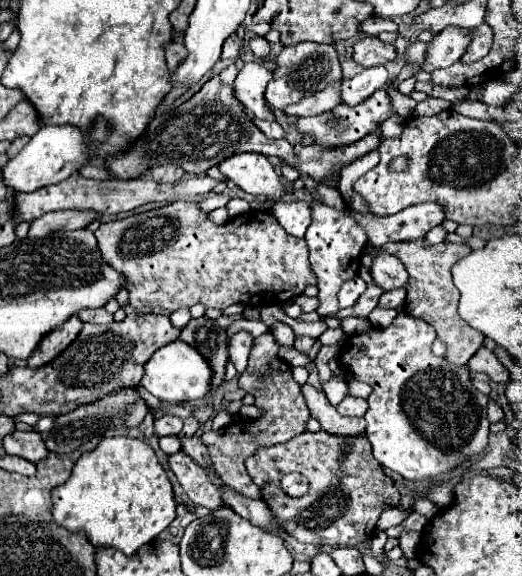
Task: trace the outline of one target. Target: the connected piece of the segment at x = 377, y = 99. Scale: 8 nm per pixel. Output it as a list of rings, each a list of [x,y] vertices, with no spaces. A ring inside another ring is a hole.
[[[394,80],[384,84],[378,92],[374,92],[370,98],[366,98],[366,102],[356,104],[354,108],[350,108],[348,104],[338,104],[336,108],[332,108],[330,112],[322,114],[322,116],[300,116],[300,118],[296,118],[296,130],[302,136],[306,136],[306,132],[310,132],[310,136],[314,136],[312,144],[318,144],[322,148],[340,148],[340,146],[354,144],[354,142],[362,140],[362,136],[376,132],[384,120],[388,120],[390,116],[396,114],[392,108],[392,100],[390,100],[392,88],[394,88]]]

